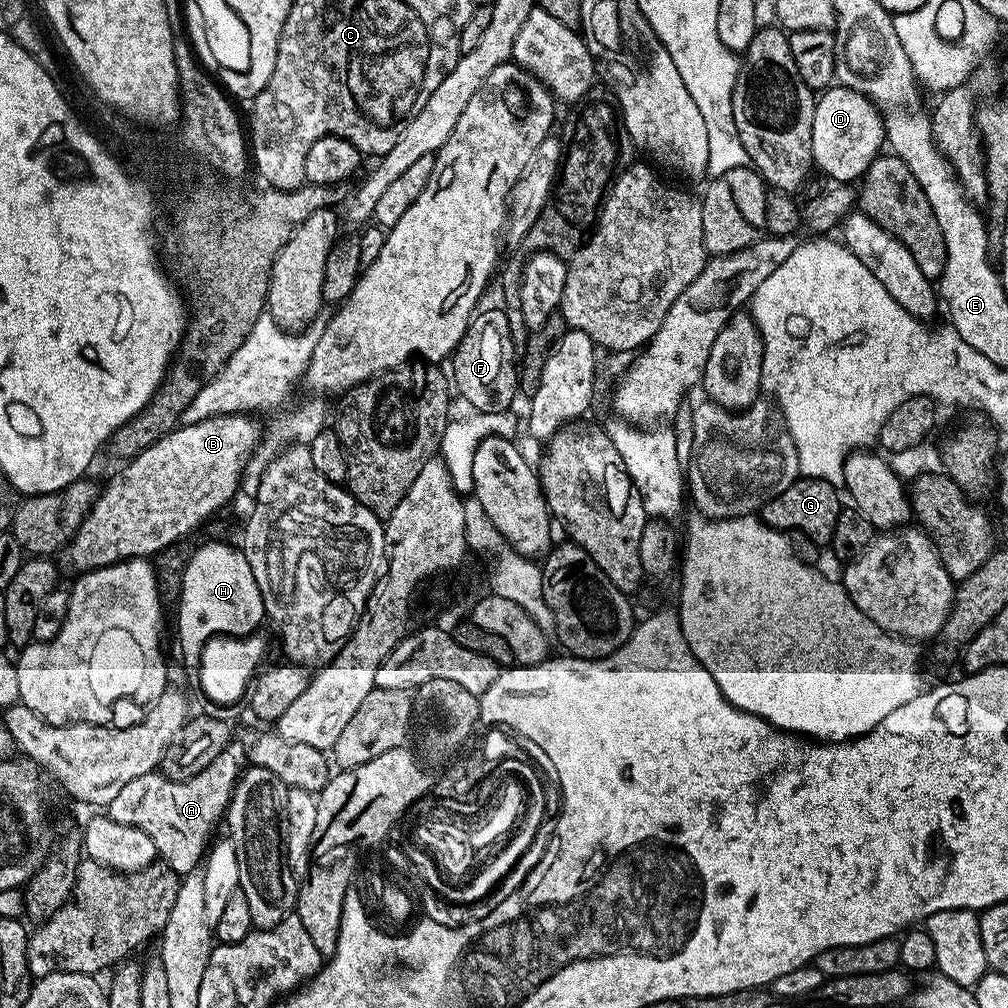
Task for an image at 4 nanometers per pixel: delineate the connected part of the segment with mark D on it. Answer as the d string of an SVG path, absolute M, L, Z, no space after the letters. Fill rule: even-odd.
M837 84L817 97L812 123L812 160L817 171L824 172L831 181L850 184L861 179L885 142L884 119L868 97Z

